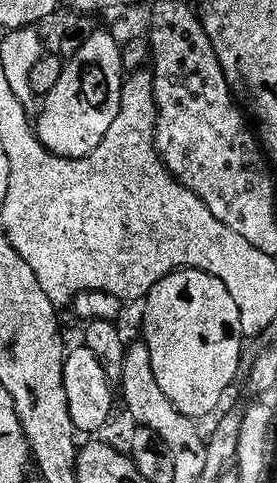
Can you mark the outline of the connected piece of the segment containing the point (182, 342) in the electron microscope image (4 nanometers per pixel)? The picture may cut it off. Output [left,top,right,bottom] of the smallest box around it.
[141,270,244,421]

